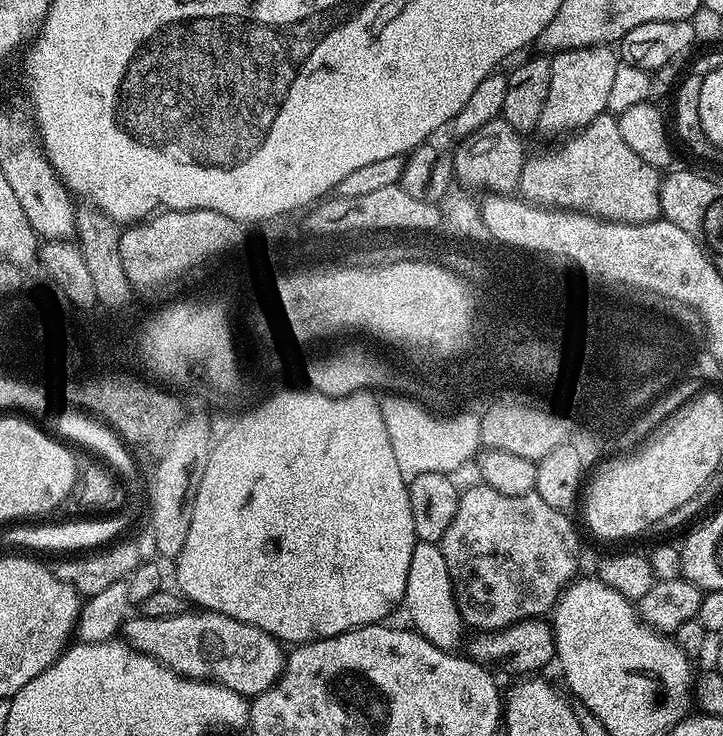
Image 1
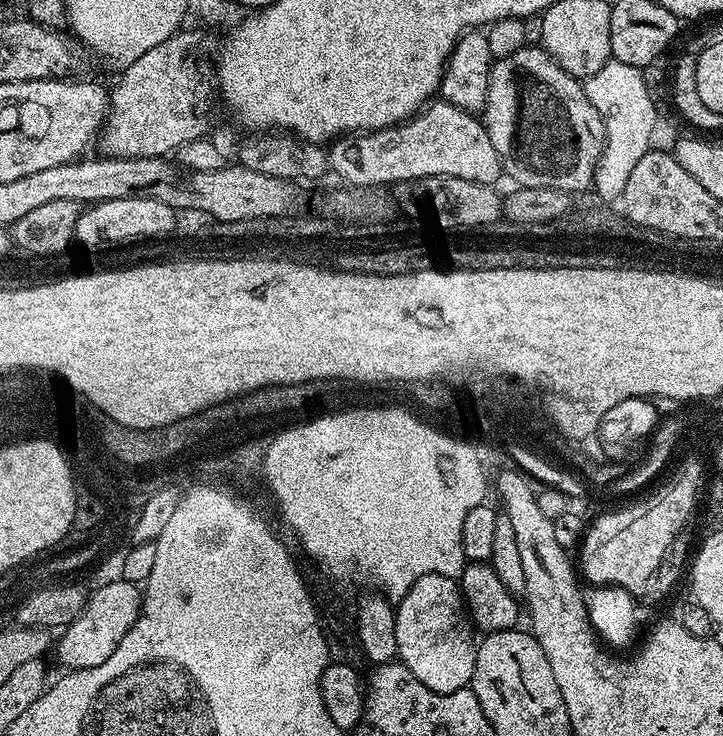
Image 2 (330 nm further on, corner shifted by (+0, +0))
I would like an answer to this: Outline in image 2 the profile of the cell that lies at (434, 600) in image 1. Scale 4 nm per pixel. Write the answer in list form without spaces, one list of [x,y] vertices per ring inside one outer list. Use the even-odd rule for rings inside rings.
[[[426,574],[410,586],[410,590],[395,605],[396,609],[396,650],[399,663],[404,664],[426,686],[435,692],[457,692],[469,687],[476,665],[477,637],[466,611],[464,597],[461,596],[459,583],[451,576]]]

